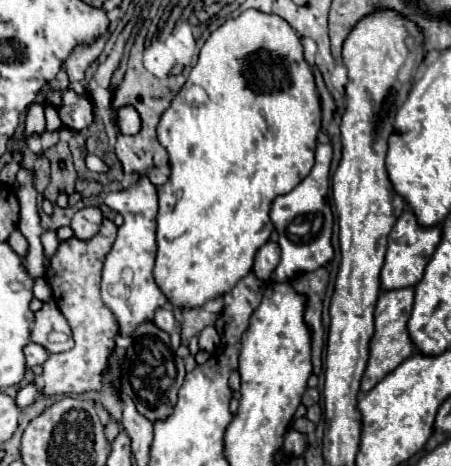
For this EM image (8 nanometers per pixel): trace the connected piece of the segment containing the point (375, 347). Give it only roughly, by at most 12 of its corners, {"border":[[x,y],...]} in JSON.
{"border":[[414,291],[380,293],[362,395],[414,353]]}

